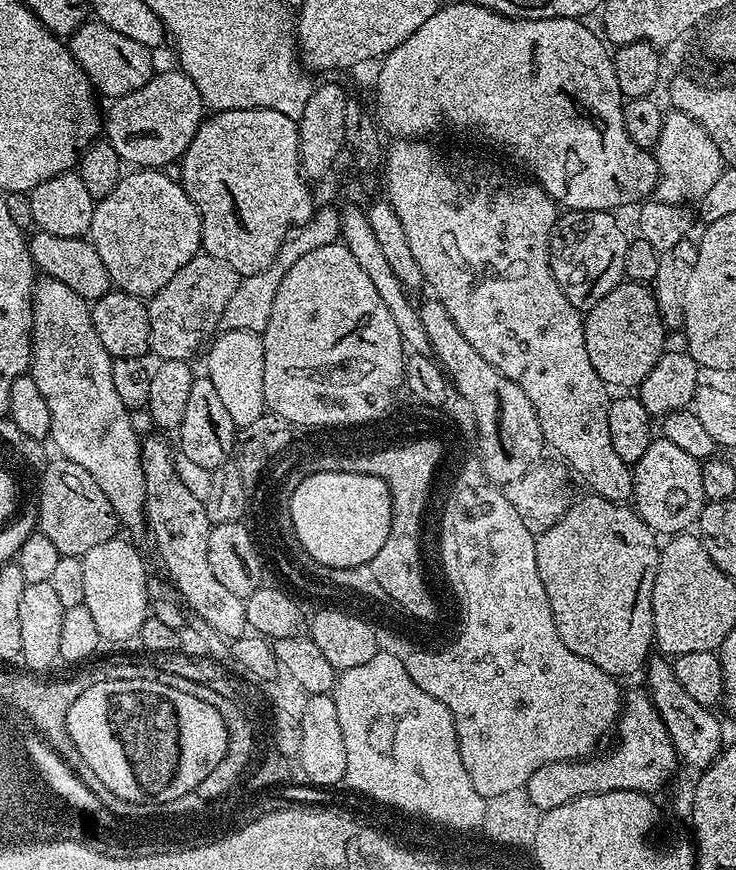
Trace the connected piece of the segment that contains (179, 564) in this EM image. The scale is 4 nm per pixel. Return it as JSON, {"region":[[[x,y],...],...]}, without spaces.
{"region":[[[151,436],[140,446],[142,474],[146,478],[144,519],[147,535],[152,535],[156,543],[156,556],[168,571],[169,582],[176,587],[175,595],[196,611],[195,619],[206,622],[206,626],[210,626],[225,641],[236,640],[249,631],[246,606],[244,597],[230,594],[230,590],[218,582],[214,570],[210,570],[208,539],[214,525],[210,518],[206,518],[204,501],[194,498],[194,494],[190,494],[178,478],[173,445],[171,448],[162,437]]]}

